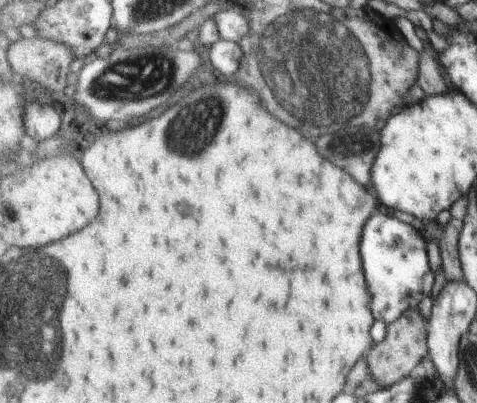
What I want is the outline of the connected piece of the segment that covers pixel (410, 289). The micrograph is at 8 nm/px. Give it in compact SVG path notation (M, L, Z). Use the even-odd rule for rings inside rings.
M380 209L363 227L361 257L366 273L367 289L371 293L371 311L377 321L389 325L399 321L409 309L419 310L425 297L431 295L435 273L429 265L427 241L416 224L407 225Z

